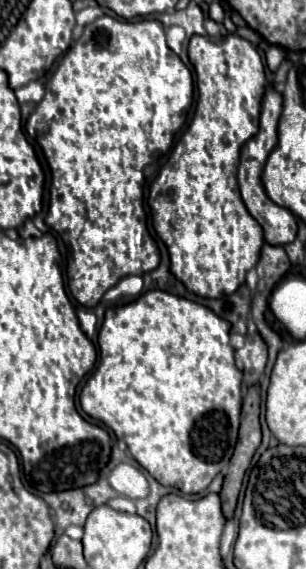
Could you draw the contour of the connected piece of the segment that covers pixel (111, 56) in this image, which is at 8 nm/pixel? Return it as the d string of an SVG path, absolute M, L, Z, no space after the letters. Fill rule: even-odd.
M100 16L84 26L80 38L62 56L56 72L46 82L42 102L26 120L28 136L42 146L52 170L46 224L58 234L66 234L68 242L72 242L68 286L82 306L94 308L120 278L150 272L160 264L158 246L146 224L144 168L154 154L164 154L172 148L174 136L190 110L192 94L192 74L168 48L162 22L152 18L128 22Z

